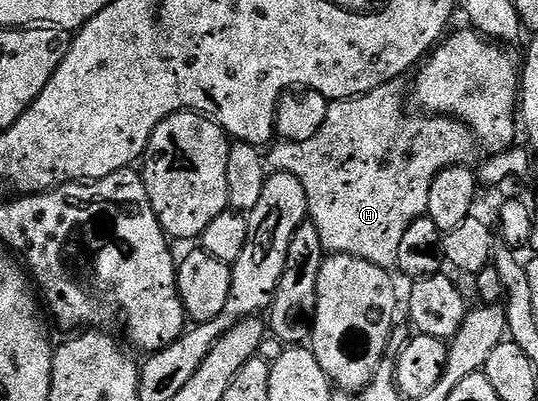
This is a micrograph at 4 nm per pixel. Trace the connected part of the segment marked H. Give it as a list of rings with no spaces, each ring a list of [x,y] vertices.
[[[398,80],[386,82],[380,88],[376,88],[367,94],[360,94],[356,98],[331,101],[328,112],[325,114],[324,124],[321,125],[320,131],[316,132],[315,136],[300,142],[279,141],[269,151],[271,154],[267,153],[265,155],[267,167],[271,171],[280,174],[291,174],[296,176],[296,180],[300,180],[300,184],[304,184],[308,218],[309,221],[314,222],[316,229],[320,232],[320,240],[323,241],[323,248],[326,252],[330,254],[352,254],[383,268],[393,267],[397,263],[400,239],[403,238],[404,232],[408,232],[408,224],[412,224],[412,220],[421,218],[426,214],[428,192],[432,192],[432,180],[436,180],[436,176],[444,168],[465,163],[467,161],[466,157],[473,152],[474,146],[476,147],[476,139],[470,133],[470,127],[465,121],[453,116],[431,116],[426,112],[406,114],[406,98],[402,95],[402,84]]]

